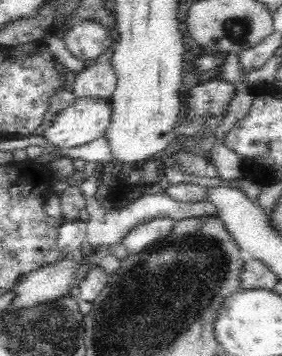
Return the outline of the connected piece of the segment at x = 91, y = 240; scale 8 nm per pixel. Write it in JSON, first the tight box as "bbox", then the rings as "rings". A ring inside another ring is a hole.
{"bbox":[82,193,217,255],"rings":[[[167,193],[144,194],[137,198],[129,206],[107,212],[107,209],[95,202],[95,198],[87,198],[87,212],[89,212],[89,220],[86,222],[86,235],[82,248],[88,254],[99,253],[102,255],[105,249],[117,242],[122,242],[128,232],[136,228],[139,224],[150,222],[157,218],[169,218],[173,221],[182,221],[187,218],[195,218],[200,215],[213,215],[215,218],[217,214],[214,208],[206,202],[206,200],[189,204],[187,202],[177,202],[173,200]]]}

